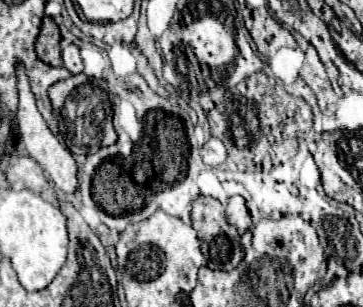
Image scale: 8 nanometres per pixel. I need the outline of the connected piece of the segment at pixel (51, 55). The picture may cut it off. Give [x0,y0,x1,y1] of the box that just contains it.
[35,16,63,68]

